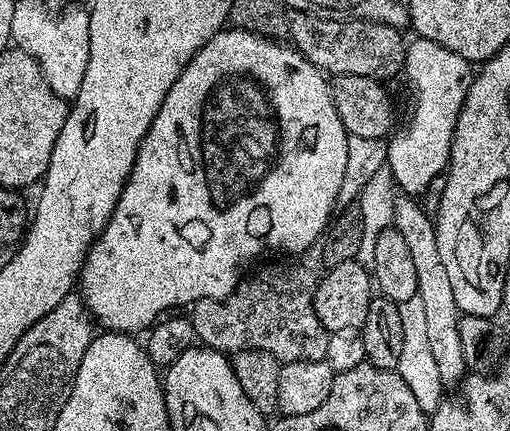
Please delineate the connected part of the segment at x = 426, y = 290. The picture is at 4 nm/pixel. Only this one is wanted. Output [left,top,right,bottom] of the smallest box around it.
[393,194,469,386]

